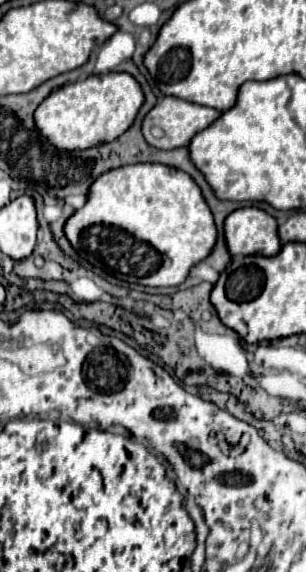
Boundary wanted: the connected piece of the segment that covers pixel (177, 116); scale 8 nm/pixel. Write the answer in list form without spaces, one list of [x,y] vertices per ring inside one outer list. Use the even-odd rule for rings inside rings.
[[[161,97],[155,107],[145,115],[143,123],[141,123],[141,133],[145,137],[145,141],[151,145],[151,147],[157,147],[157,149],[175,149],[175,147],[185,147],[189,145],[191,137],[199,131],[203,131],[211,121],[215,121],[221,113],[217,109],[211,109],[211,107],[203,107],[203,105],[195,105],[195,103],[189,103],[189,101],[183,101],[183,99],[177,99],[177,97]],[[153,127],[159,127],[163,131],[161,137],[153,137],[151,129]]]

